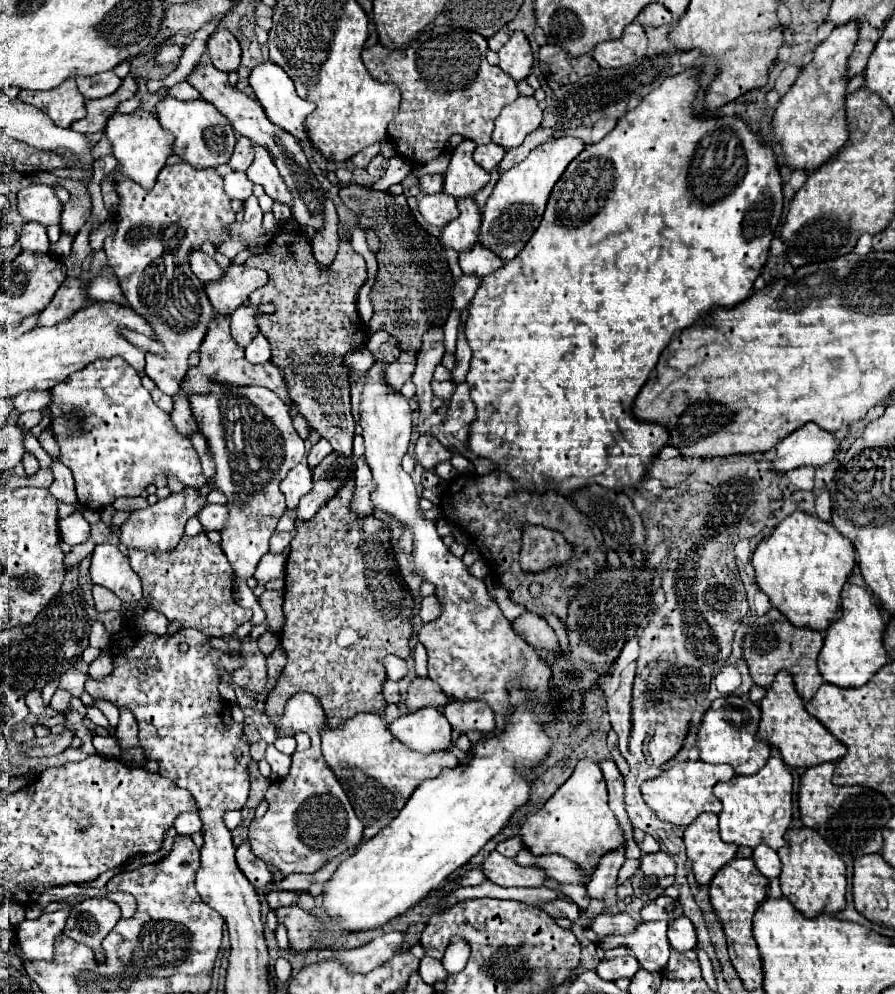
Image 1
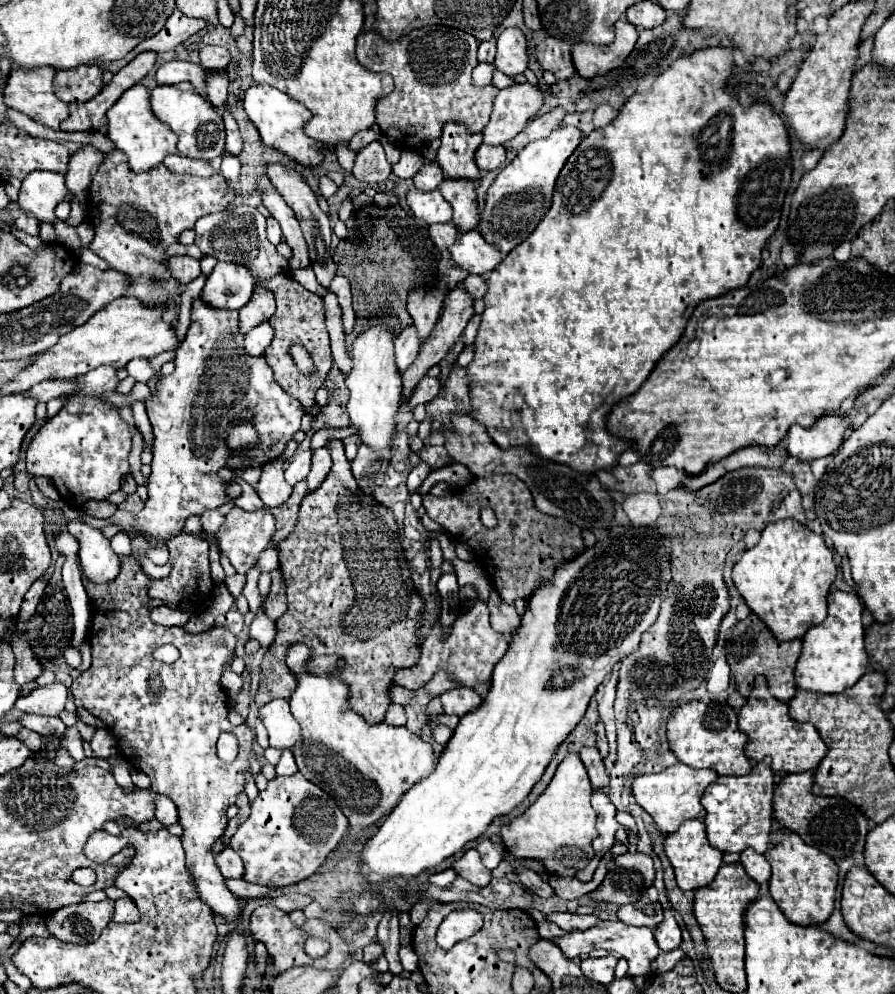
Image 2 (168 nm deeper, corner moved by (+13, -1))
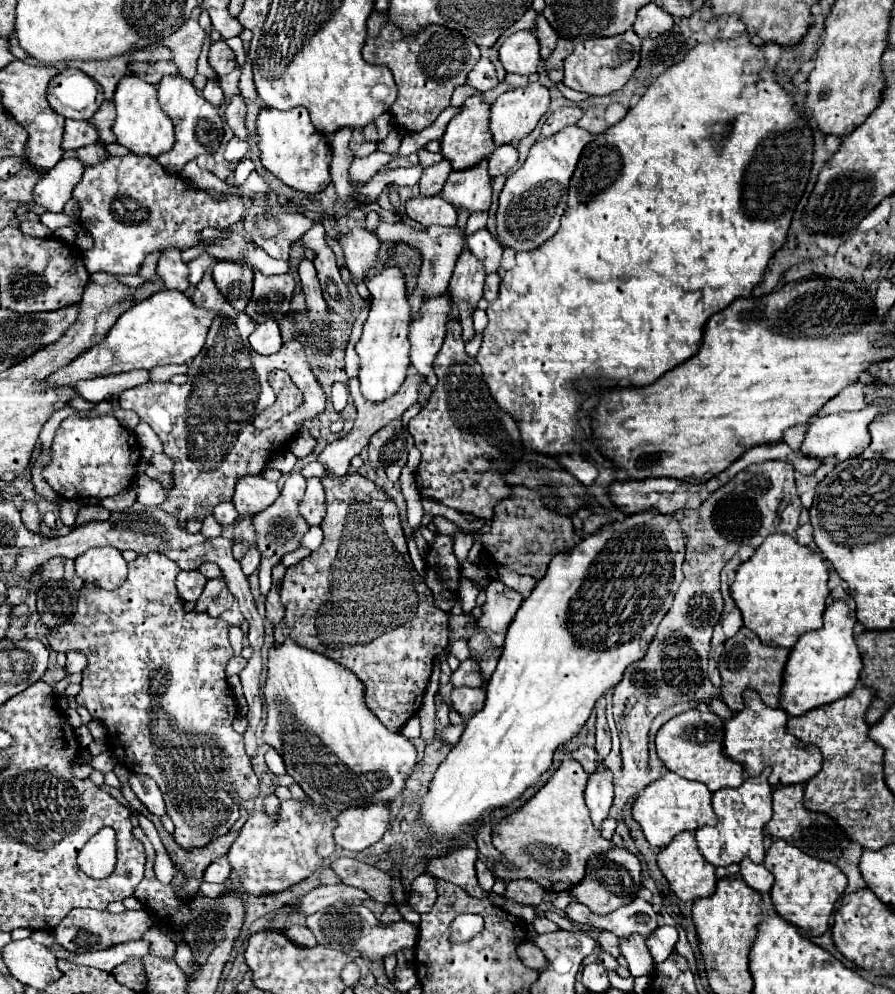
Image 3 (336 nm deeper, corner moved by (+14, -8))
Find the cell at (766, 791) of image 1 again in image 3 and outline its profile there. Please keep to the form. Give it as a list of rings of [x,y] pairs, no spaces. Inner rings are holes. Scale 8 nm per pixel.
[[[761,774],[757,778],[747,778],[739,788],[717,790],[713,794],[713,810],[719,824],[695,830],[695,840],[701,856],[715,868],[739,864],[743,858],[751,858],[751,862],[763,862],[763,828],[771,820],[771,786],[767,776]]]

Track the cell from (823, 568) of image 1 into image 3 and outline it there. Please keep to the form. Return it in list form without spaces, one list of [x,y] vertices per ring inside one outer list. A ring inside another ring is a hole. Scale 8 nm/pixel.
[[[775,532],[743,562],[731,584],[731,596],[741,610],[743,624],[759,636],[765,646],[793,648],[797,638],[823,626],[827,588],[827,566],[819,552],[797,544],[795,538]]]

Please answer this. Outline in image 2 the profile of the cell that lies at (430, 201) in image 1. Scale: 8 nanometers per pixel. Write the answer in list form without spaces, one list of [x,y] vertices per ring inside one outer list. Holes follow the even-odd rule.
[[[414,189],[414,191],[408,191],[406,199],[408,199],[408,207],[414,211],[414,215],[424,219],[428,225],[448,223],[452,217],[452,209],[440,191],[424,193],[424,191]]]

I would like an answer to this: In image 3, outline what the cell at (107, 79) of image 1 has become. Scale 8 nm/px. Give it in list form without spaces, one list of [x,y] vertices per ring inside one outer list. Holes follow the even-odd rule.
[[[65,68],[49,82],[47,100],[63,118],[89,120],[103,102],[103,88],[85,72]]]

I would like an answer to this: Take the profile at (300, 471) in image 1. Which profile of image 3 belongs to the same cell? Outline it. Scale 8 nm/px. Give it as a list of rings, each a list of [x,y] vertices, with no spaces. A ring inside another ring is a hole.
[[[243,476],[241,480],[237,480],[233,504],[239,514],[257,514],[273,504],[277,496],[279,488],[275,482],[269,482],[263,476]]]

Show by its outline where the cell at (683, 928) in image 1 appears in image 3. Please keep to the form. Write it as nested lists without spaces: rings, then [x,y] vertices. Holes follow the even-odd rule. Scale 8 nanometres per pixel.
[[[661,926],[653,930],[651,936],[647,938],[647,948],[649,948],[649,954],[653,954],[653,962],[659,964],[667,960],[667,956],[675,948],[675,942],[677,942],[677,930],[673,926]]]

